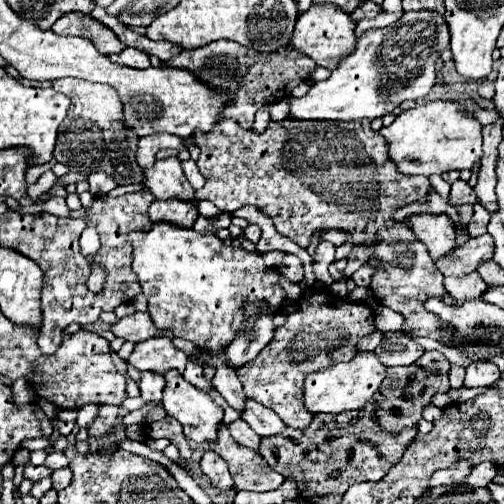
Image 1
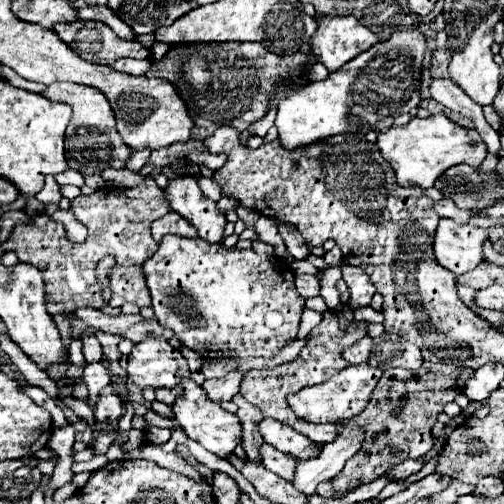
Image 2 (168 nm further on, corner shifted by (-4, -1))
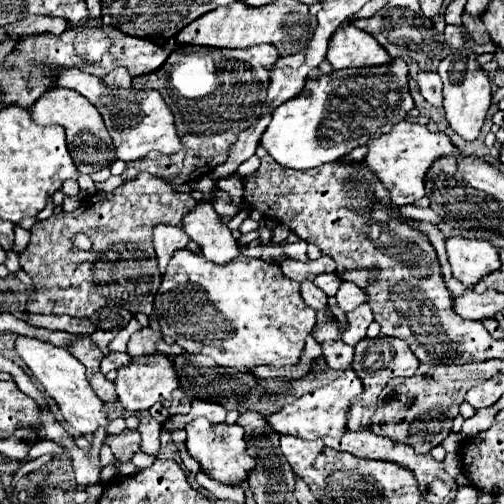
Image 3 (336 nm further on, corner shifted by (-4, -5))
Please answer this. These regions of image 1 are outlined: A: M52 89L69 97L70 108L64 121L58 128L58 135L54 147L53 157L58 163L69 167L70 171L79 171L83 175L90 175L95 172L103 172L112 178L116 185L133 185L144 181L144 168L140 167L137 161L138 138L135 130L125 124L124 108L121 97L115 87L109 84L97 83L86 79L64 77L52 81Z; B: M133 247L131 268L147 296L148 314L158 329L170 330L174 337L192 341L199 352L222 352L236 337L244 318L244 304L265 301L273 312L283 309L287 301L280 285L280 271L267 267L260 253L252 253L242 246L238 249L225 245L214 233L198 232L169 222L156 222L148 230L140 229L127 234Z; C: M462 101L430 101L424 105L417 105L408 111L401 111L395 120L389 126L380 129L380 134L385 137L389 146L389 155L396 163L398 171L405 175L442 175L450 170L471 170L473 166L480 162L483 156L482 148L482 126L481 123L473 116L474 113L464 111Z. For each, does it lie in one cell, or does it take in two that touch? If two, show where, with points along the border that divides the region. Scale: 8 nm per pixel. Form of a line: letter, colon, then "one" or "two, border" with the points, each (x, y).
A: one
B: one
C: one

